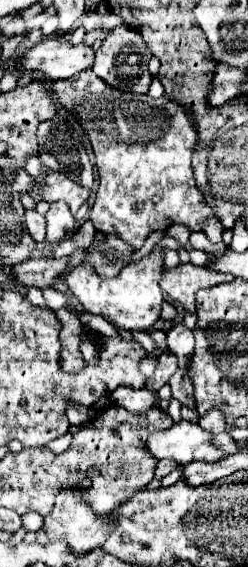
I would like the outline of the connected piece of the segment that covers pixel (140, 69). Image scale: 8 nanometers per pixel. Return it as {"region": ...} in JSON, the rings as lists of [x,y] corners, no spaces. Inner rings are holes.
{"region":[[[114,27],[108,31],[108,35],[104,37],[100,49],[94,55],[94,65],[92,71],[104,79],[108,85],[122,89],[122,91],[134,91],[134,93],[146,93],[150,83],[152,83],[152,75],[148,71],[148,61],[152,59],[152,51],[148,49],[148,45],[144,43],[144,39],[140,37],[140,33],[132,27]]]}

